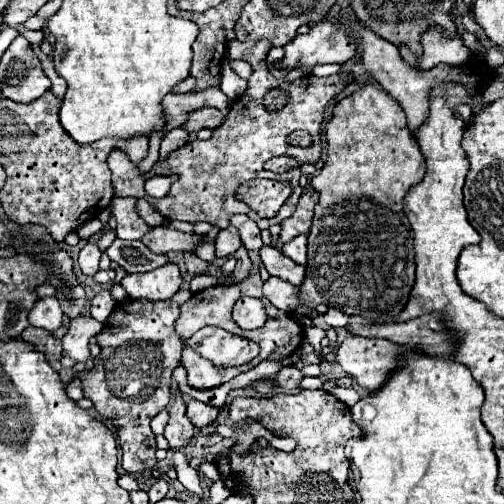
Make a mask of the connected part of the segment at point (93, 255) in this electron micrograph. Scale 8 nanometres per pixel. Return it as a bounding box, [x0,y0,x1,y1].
[78,232,102,276]

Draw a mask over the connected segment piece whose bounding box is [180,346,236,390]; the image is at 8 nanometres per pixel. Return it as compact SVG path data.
M184 346L180 362L188 370L188 384L192 388L200 388L200 390L220 386L220 384L232 380L232 376L236 374L236 372L228 372L228 370L212 366L208 360L204 360L200 354L196 354L190 346Z

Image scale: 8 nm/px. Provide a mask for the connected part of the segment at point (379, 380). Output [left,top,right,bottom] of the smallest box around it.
[336,334,402,390]

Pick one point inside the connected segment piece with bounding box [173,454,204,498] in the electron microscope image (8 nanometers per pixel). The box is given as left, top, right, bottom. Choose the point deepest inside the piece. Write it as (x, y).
(188, 477)

